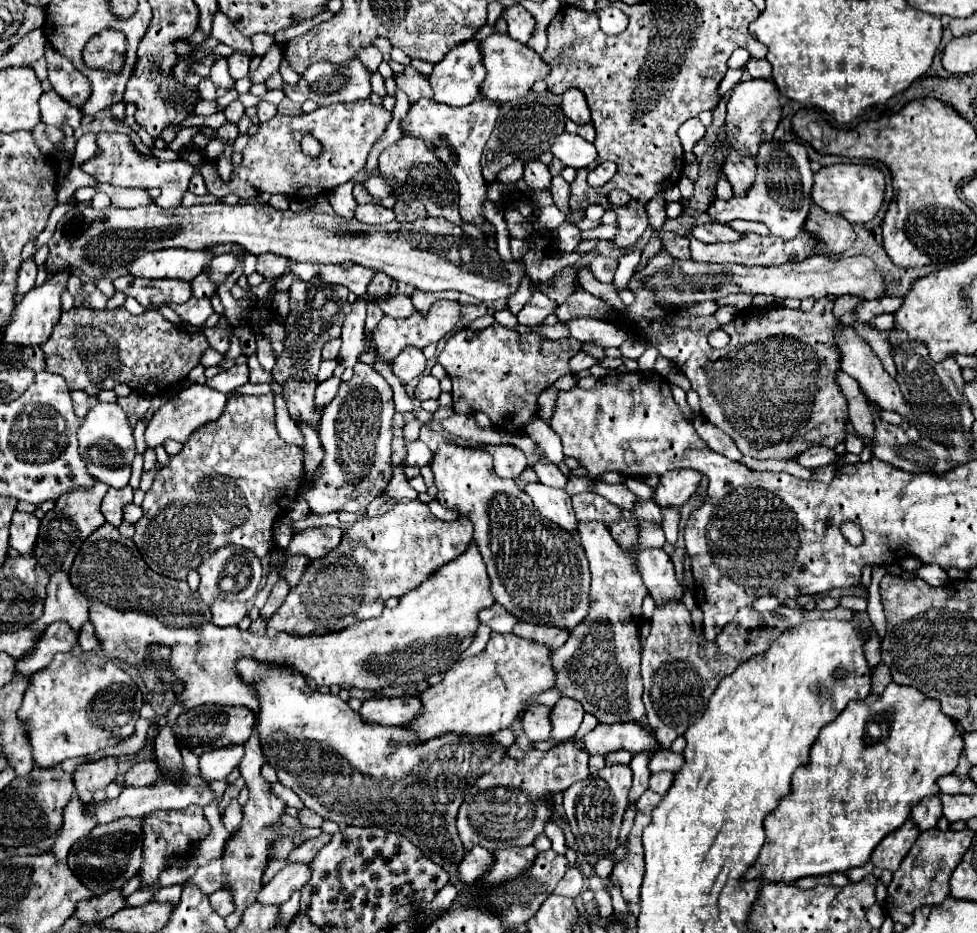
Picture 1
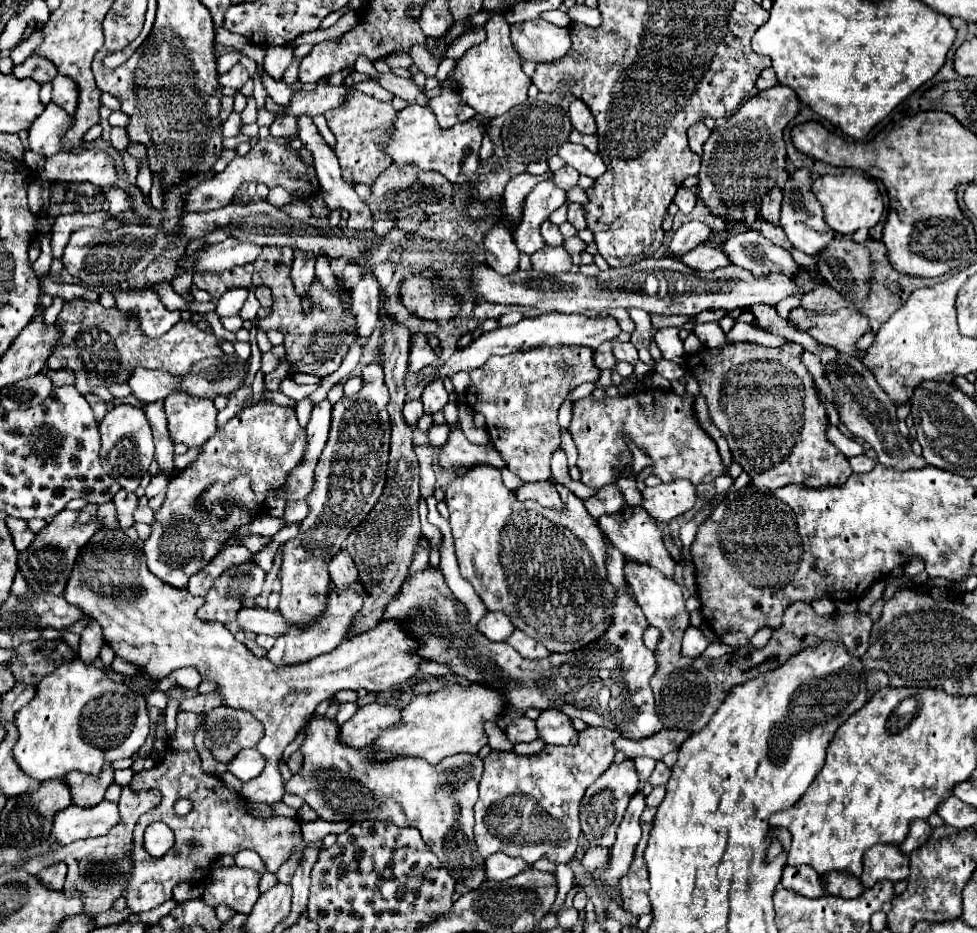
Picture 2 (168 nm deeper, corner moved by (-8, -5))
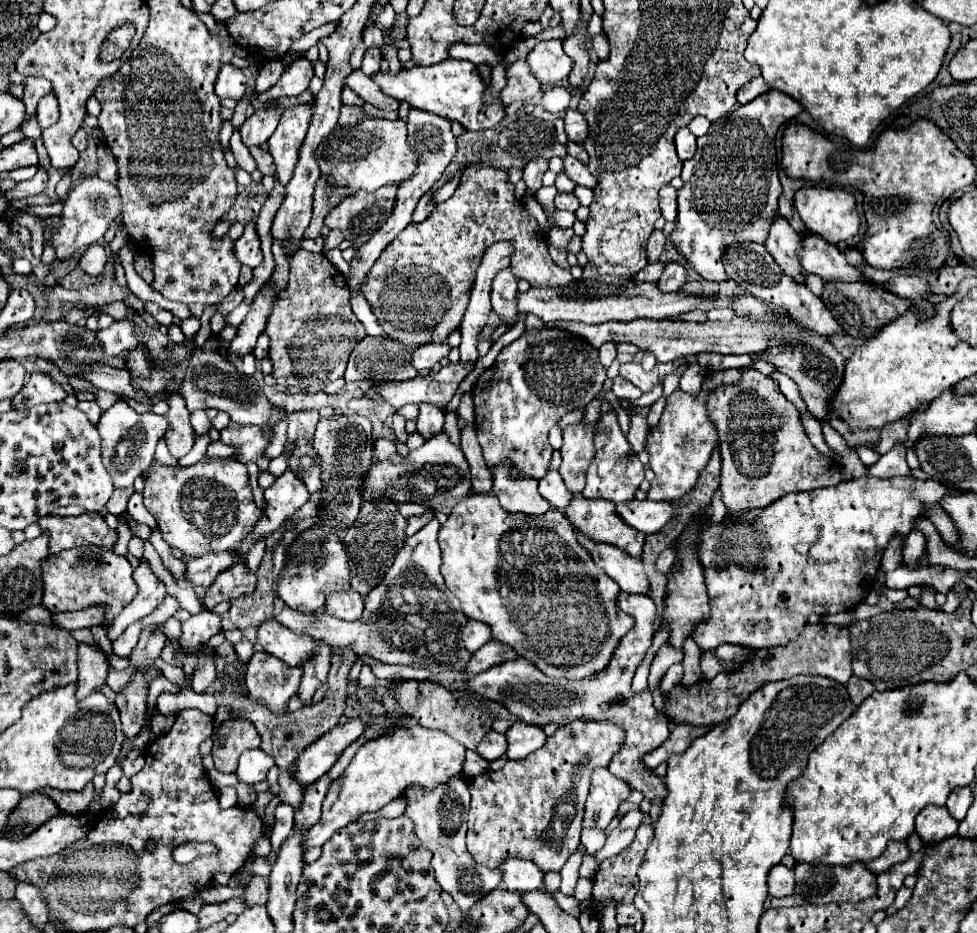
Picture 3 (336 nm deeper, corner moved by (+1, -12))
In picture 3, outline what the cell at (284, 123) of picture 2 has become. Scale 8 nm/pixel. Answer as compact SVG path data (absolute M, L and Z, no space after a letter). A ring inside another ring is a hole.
M311 105L287 107L279 127L271 135L269 153L277 165L277 181L287 185L291 181L291 173L299 161L299 147L307 133L307 125L311 121Z

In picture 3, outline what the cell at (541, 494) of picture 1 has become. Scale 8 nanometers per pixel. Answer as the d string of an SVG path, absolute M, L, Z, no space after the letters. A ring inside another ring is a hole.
M499 465L499 469L491 469L495 477L493 493L499 497L501 507L509 513L529 513L529 515L543 515L549 511L549 501L543 499L537 491L535 479L513 479L509 475L509 465Z

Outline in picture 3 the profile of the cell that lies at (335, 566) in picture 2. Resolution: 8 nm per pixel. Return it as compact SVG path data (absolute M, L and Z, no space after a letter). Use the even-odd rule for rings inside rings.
M341 589L327 595L325 603L327 615L333 615L337 619L345 621L357 621L363 611L363 597L359 593L353 593L351 589Z

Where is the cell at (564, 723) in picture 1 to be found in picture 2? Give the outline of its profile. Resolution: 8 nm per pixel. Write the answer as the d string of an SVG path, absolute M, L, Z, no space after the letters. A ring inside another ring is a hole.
M558 710L540 712L540 716L536 718L536 730L538 730L538 738L542 742L554 744L554 746L576 744L576 740L578 740L578 734L572 728L570 718Z

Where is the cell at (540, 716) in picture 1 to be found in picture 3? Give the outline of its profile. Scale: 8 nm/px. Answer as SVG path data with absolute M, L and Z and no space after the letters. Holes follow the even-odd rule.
M493 729L487 733L487 737L483 737L483 741L479 743L479 749L477 749L477 753L481 757L485 757L487 761L503 757L505 751L507 751L507 737Z

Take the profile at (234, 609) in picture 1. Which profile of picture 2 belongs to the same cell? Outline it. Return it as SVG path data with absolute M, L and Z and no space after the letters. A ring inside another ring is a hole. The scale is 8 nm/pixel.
M242 608L238 612L238 624L254 634L268 634L278 638L288 630L288 622L284 622L282 614L278 610L268 610L268 608Z

